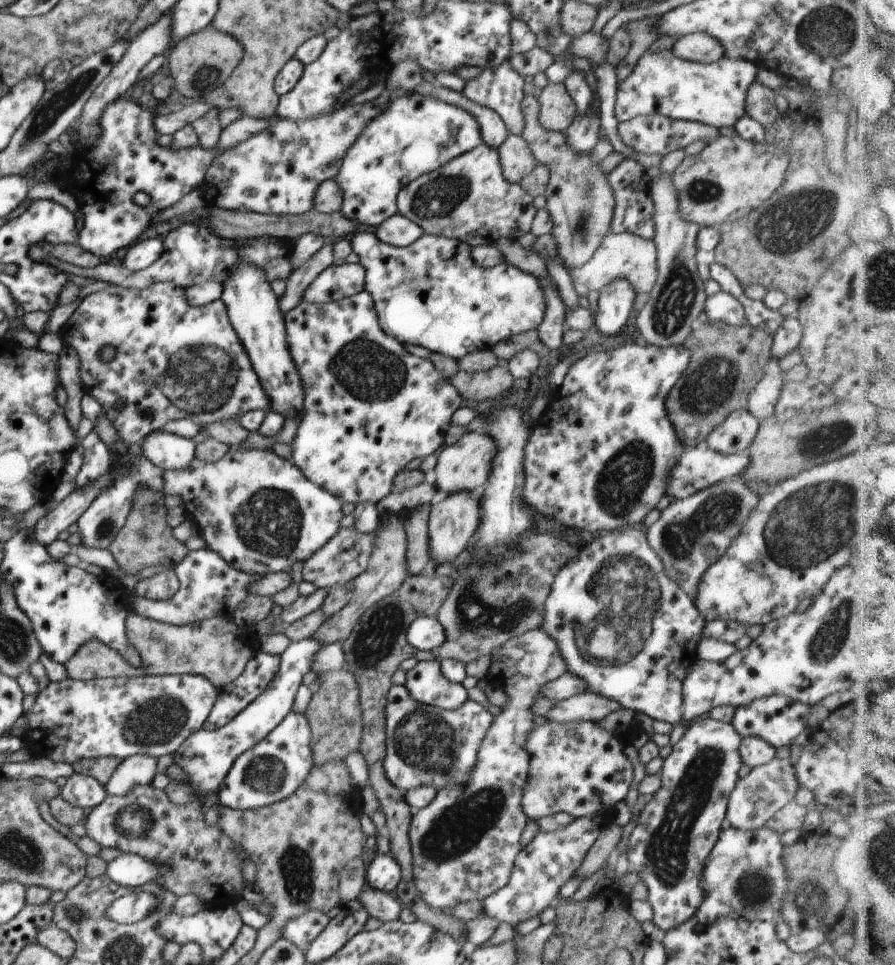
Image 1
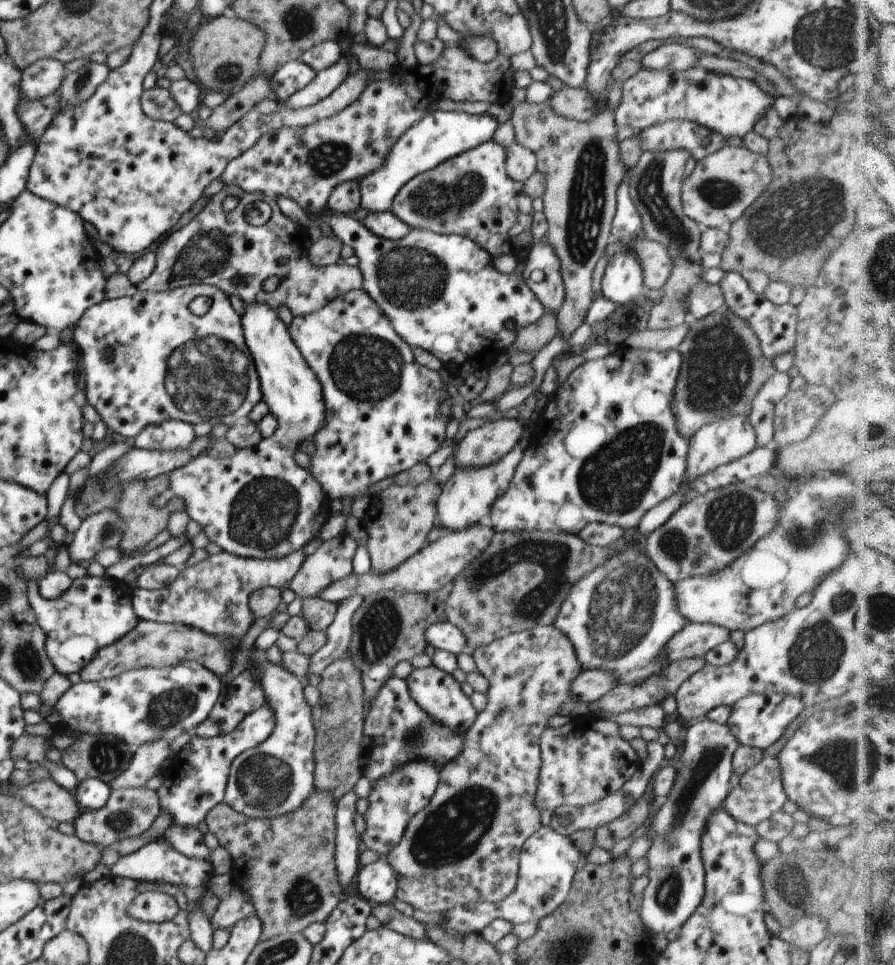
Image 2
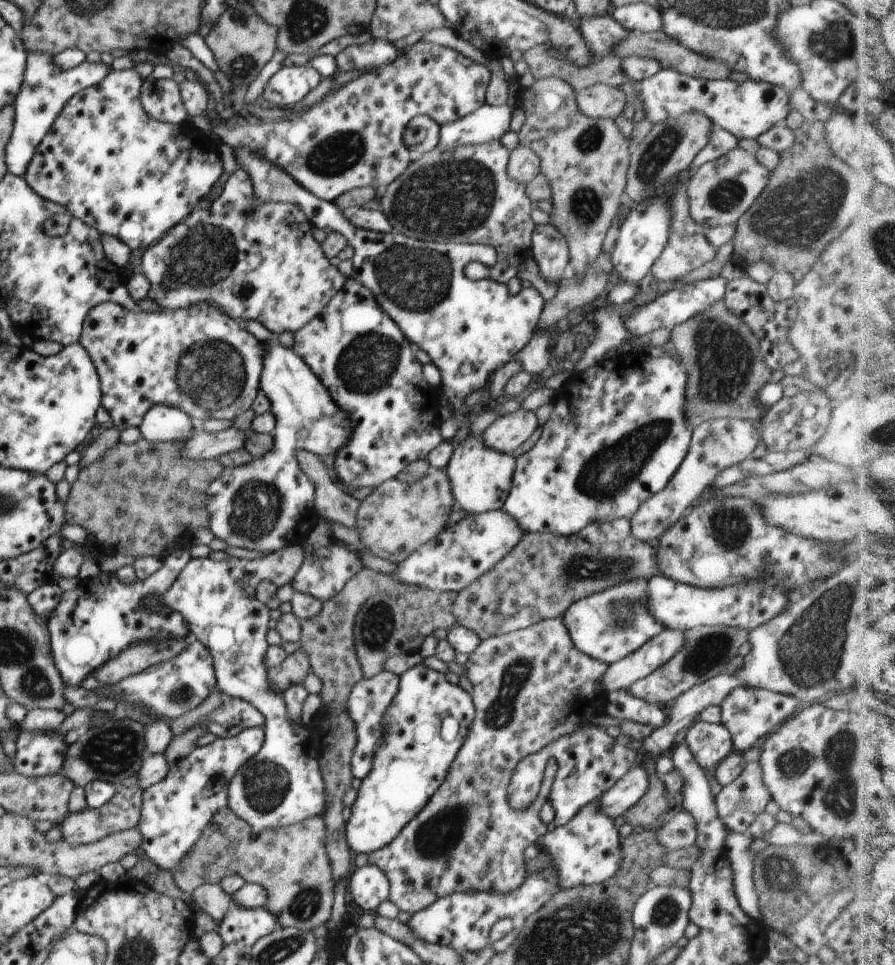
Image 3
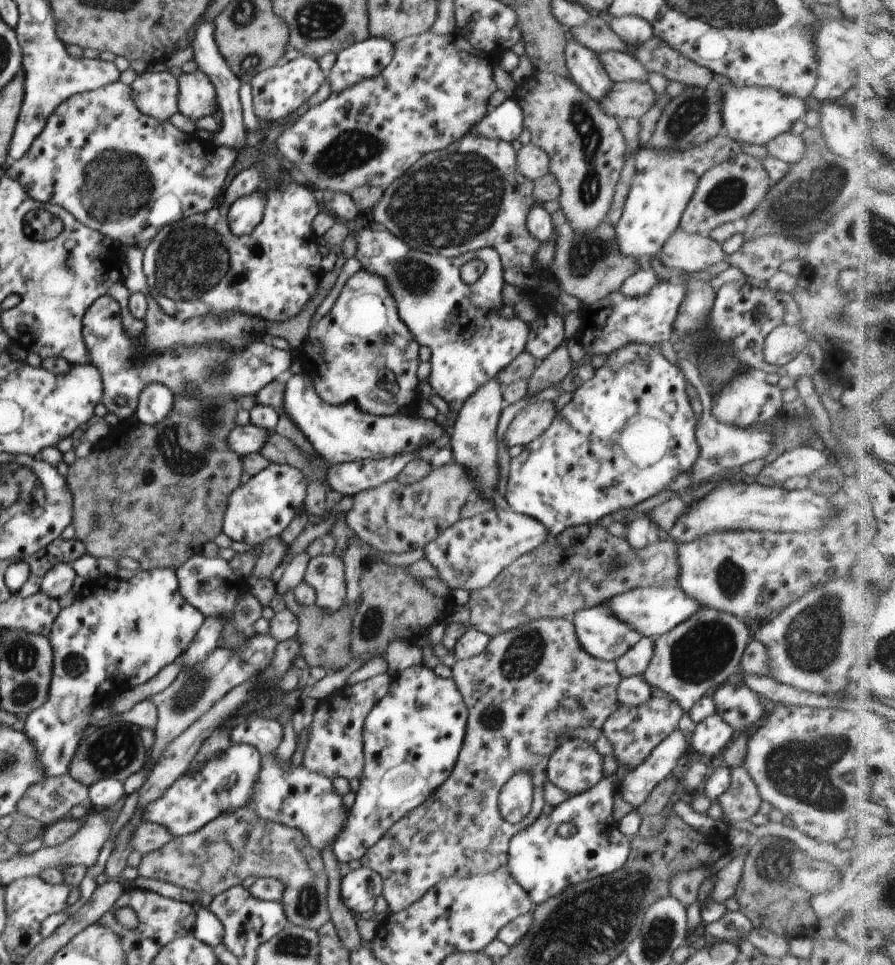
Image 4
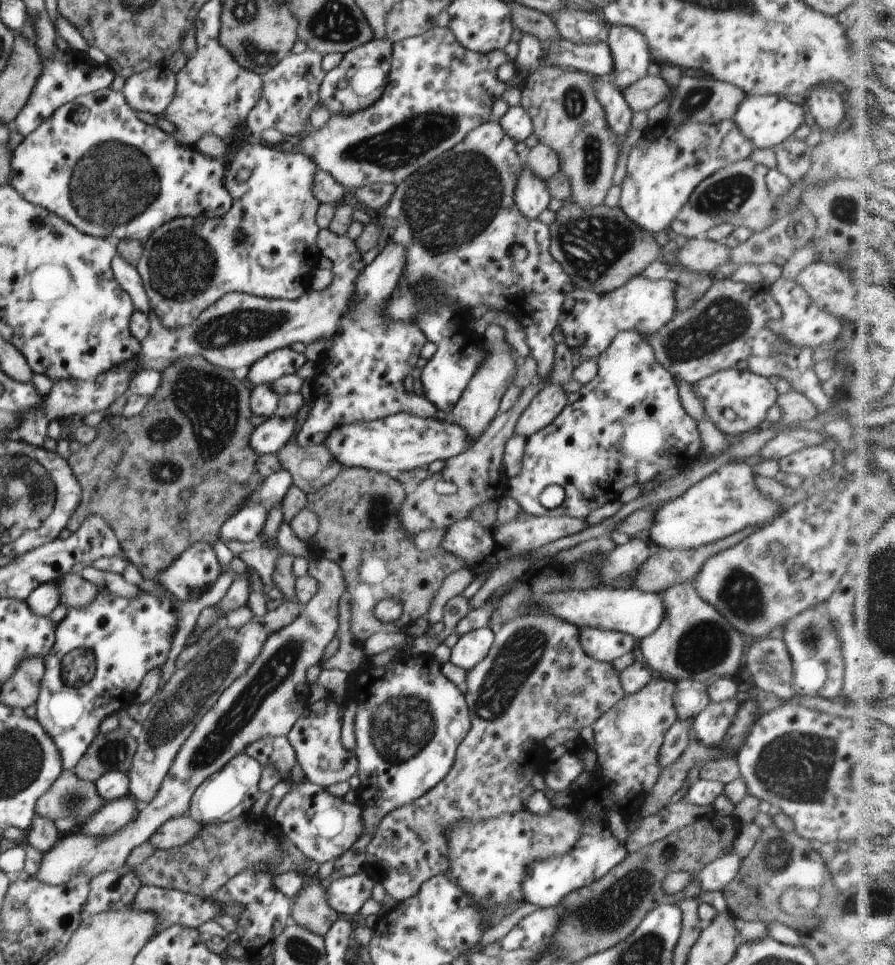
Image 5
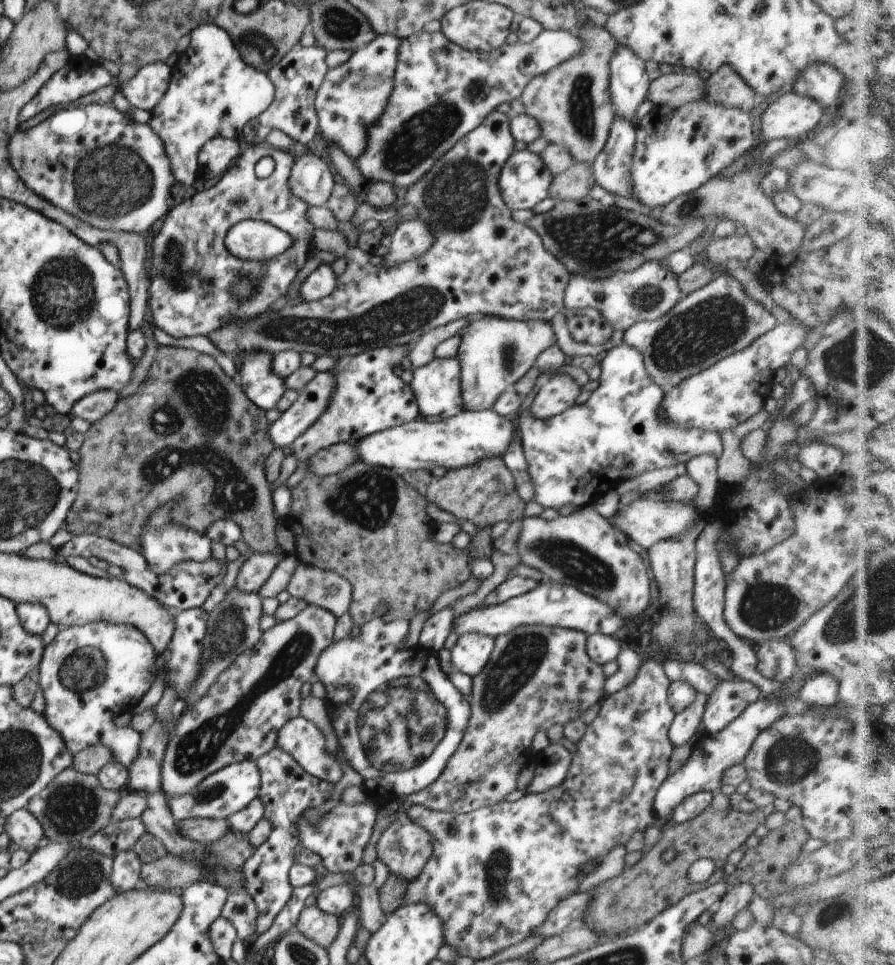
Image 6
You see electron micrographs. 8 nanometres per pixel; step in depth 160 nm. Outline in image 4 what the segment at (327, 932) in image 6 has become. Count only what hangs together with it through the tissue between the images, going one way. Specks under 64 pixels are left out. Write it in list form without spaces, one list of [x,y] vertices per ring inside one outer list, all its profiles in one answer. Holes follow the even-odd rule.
[[[252,806],[239,808],[232,813],[217,816],[187,835],[180,835],[166,843],[162,848],[143,854],[137,873],[142,878],[164,880],[197,893],[206,893],[215,897],[230,887],[241,885],[248,876],[277,878],[283,882],[285,891],[282,897],[283,907],[289,924],[298,925],[318,931],[330,921],[330,912],[326,904],[328,875],[321,857],[310,841],[298,829],[291,829],[286,825],[260,818]]]

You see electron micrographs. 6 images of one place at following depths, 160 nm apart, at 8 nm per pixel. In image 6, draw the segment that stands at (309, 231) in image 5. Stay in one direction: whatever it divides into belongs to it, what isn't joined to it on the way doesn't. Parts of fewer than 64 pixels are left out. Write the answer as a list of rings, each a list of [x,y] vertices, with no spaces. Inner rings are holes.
[[[263,141],[259,144],[252,144],[250,148],[246,148],[244,152],[242,152],[237,158],[236,161],[222,174],[220,180],[218,180],[218,184],[214,184],[212,188],[208,188],[208,190],[212,190],[212,194],[210,194],[210,200],[206,202],[206,192],[204,190],[200,190],[198,194],[196,194],[196,198],[192,196],[192,198],[188,198],[188,200],[184,200],[184,202],[180,202],[178,206],[174,207],[174,210],[168,214],[168,218],[166,218],[166,222],[164,222],[164,228],[160,230],[160,234],[154,238],[154,242],[152,242],[152,268],[150,268],[150,272],[147,272],[147,277],[150,282],[148,286],[149,298],[148,305],[150,306],[150,310],[152,312],[152,318],[154,325],[157,328],[160,328],[164,333],[179,339],[186,338],[191,336],[204,336],[208,332],[212,332],[214,330],[214,316],[216,318],[226,318],[228,316],[232,316],[232,318],[240,318],[243,315],[255,315],[258,312],[264,312],[269,307],[271,307],[279,298],[287,296],[288,287],[290,287],[291,283],[294,281],[297,273],[300,270],[301,263],[304,260],[303,256],[307,256],[310,249],[313,247],[310,246],[310,242],[313,241],[313,236],[316,228],[312,226],[312,222],[308,220],[308,216],[306,216],[306,210],[310,208],[304,200],[300,200],[298,196],[294,196],[292,192],[290,192],[290,186],[288,186],[288,178],[290,178],[290,170],[292,170],[292,166],[294,166],[294,160],[296,160],[296,153],[290,151],[282,151],[277,150],[276,148],[269,147],[269,145]],[[263,157],[270,157],[276,163],[276,169],[274,173],[264,180],[256,177],[255,174],[255,166],[256,163]],[[251,219],[254,221],[264,222],[264,224],[270,224],[270,226],[274,226],[274,228],[278,230],[282,230],[282,232],[286,232],[286,234],[290,234],[292,236],[292,246],[288,248],[287,252],[284,254],[280,254],[280,256],[276,256],[276,258],[272,258],[270,262],[264,262],[264,260],[242,260],[242,258],[238,258],[238,256],[232,256],[228,250],[226,250],[226,246],[224,246],[224,230],[228,230],[230,226],[234,226],[240,221]],[[246,274],[250,276],[250,280],[254,280],[256,282],[256,292],[252,292],[252,296],[250,298],[242,298],[242,301],[236,301],[234,296],[228,296],[228,288],[232,286],[232,282],[236,280],[236,276],[240,276],[238,280],[244,280],[246,278]]]

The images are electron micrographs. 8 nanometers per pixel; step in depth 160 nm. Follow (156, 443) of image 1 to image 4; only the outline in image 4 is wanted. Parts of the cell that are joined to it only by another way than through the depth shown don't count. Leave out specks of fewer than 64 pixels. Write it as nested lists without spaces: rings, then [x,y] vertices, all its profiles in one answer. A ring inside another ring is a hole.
[[[153,382],[140,391],[134,416],[140,423],[157,425],[168,420],[173,404],[173,392],[165,384]]]

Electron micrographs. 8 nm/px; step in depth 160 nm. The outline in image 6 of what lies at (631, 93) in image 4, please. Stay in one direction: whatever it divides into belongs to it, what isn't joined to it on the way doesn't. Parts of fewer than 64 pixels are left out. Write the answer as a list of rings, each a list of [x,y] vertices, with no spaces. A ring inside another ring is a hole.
[[[662,74],[652,80],[646,92],[646,100],[655,106],[670,106],[677,108],[693,101],[704,99],[706,96],[706,75],[696,74]]]

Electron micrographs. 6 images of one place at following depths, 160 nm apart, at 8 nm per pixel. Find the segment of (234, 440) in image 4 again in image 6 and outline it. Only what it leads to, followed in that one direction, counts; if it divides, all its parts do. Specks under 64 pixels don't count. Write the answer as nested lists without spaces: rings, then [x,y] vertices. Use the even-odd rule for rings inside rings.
[[[332,371],[317,372],[299,393],[299,398],[268,426],[268,438],[275,447],[287,448],[326,412],[334,392]]]

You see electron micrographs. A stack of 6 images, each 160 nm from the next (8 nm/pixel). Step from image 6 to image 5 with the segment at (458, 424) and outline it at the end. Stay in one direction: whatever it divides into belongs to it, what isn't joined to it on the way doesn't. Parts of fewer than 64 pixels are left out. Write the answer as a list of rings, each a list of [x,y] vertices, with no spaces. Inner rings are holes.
[[[414,414],[389,415],[372,421],[357,421],[332,430],[324,446],[344,468],[363,467],[395,475],[416,468],[428,468],[436,460],[449,460],[466,452],[474,440],[452,420],[419,418]]]

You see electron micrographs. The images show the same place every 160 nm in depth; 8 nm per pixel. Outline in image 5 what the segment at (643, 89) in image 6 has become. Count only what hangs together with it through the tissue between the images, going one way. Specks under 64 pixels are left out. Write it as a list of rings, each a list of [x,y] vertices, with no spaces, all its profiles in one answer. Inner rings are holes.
[[[614,26],[601,35],[614,58],[614,70],[609,80],[616,88],[622,91],[648,75],[652,59],[644,34],[630,26]]]

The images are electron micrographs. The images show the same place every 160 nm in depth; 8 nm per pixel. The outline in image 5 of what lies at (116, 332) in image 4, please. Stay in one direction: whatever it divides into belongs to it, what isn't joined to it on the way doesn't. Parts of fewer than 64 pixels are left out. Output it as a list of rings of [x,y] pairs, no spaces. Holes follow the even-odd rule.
[[[287,347],[266,354],[241,374],[253,386],[271,386],[284,376],[294,375],[306,362],[305,354],[299,354]]]

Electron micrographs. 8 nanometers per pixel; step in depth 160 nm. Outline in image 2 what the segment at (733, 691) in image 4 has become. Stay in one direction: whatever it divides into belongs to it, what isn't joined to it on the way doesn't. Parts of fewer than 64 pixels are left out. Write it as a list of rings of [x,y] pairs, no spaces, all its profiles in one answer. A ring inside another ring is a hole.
[[[782,693],[749,694],[731,706],[730,716],[725,720],[725,725],[740,745],[764,750],[784,734],[786,728],[800,716],[805,707],[802,699],[797,696]]]

